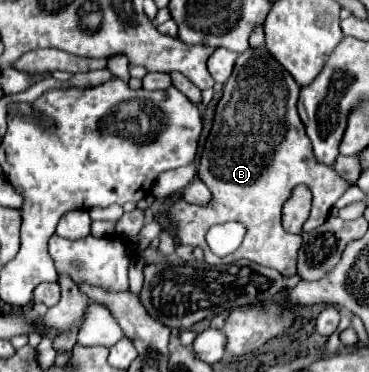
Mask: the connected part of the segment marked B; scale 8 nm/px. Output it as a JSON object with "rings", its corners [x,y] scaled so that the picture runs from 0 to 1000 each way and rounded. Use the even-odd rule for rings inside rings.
{"rings":[[[715,124],[672,129],[645,151],[634,194],[607,226],[602,263],[585,280],[575,349],[553,382],[537,446],[537,478],[569,505],[575,538],[564,554],[526,554],[472,532],[455,559],[455,597],[482,656],[542,661],[564,710],[618,710],[667,694],[743,720],[770,742],[797,742],[818,634],[764,613],[764,554],[797,500],[829,495],[846,516],[846,565],[824,597],[824,624],[878,602],[900,548],[949,505],[949,489],[927,484],[900,446],[878,446],[851,425],[846,387],[802,301],[808,247],[808,220],[791,215],[786,194],[775,194]],[[618,591],[661,602],[667,634],[645,672],[596,694],[564,667],[553,629],[575,602]]]}

